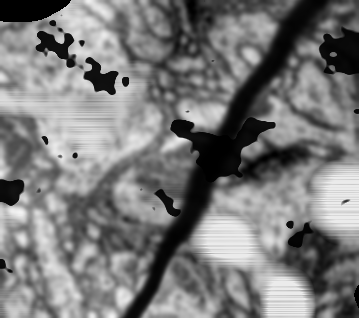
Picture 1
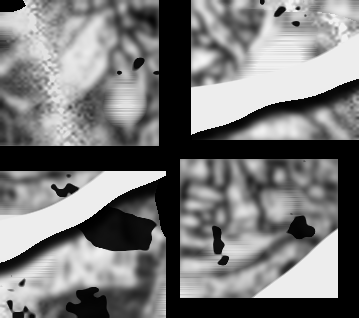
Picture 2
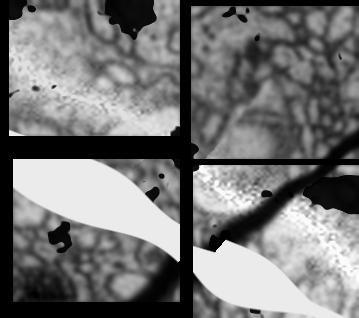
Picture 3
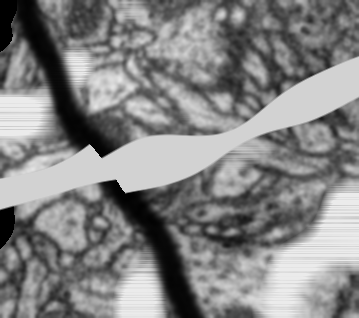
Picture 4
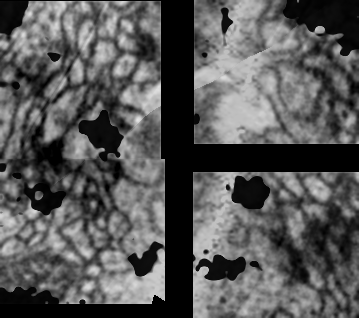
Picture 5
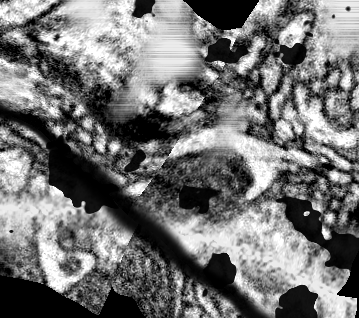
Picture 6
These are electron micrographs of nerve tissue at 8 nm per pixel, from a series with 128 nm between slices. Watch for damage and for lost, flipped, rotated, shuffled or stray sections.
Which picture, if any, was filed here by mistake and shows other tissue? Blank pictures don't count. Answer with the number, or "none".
none

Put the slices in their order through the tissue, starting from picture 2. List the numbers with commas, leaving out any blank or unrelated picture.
2, 4, 6, 1, 3, 5

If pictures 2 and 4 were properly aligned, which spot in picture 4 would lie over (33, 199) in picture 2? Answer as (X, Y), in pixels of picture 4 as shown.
(231, 210)

